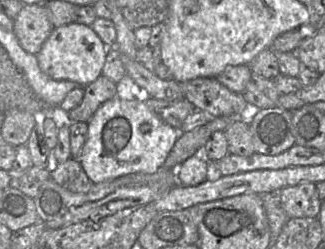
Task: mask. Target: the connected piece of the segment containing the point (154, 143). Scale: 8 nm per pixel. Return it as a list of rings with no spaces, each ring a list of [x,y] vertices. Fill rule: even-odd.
[[[118,96],[104,102],[87,122],[87,139],[80,154],[80,163],[88,178],[93,183],[100,183],[130,173],[154,173],[165,167],[166,159],[175,142],[179,138],[179,130],[165,123],[145,101],[127,101]],[[143,124],[148,124],[150,129],[144,133],[141,130]]]

